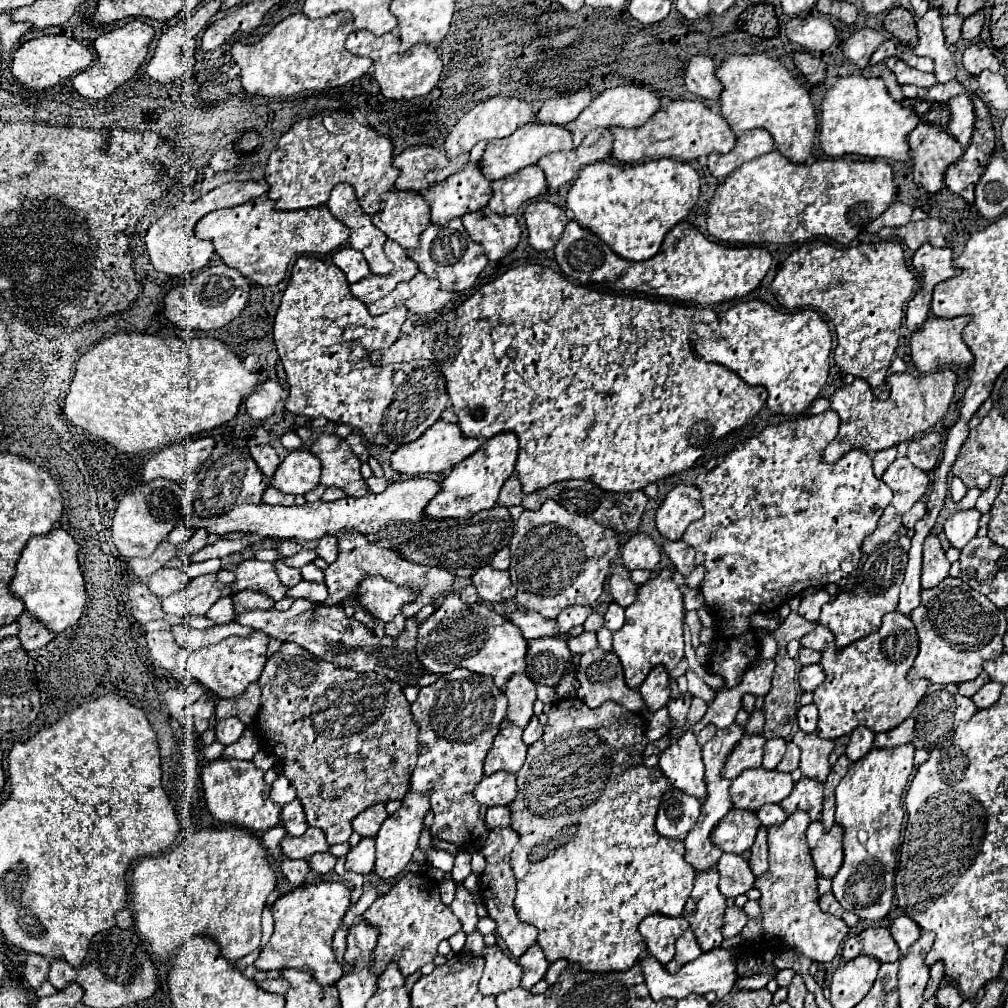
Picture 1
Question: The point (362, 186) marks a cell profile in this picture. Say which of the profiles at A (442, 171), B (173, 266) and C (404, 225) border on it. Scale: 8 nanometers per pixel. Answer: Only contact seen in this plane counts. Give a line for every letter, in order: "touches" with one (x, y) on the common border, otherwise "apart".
A: touches (397, 170)
B: touches (268, 187)
C: touches (382, 202)

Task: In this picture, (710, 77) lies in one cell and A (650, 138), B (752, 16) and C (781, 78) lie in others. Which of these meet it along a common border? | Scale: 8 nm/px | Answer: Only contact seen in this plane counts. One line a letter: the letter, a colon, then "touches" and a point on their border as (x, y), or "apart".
A: touches (699, 98)
B: apart
C: touches (719, 82)

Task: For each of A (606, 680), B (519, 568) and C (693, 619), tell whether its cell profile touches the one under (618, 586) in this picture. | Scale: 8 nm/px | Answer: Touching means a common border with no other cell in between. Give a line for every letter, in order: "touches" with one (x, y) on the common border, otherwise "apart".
A: apart
B: touches (610, 576)
C: apart

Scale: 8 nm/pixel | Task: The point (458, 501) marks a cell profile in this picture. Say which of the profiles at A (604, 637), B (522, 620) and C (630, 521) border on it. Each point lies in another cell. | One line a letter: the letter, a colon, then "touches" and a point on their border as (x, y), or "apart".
A: apart
B: apart
C: touches (502, 486)

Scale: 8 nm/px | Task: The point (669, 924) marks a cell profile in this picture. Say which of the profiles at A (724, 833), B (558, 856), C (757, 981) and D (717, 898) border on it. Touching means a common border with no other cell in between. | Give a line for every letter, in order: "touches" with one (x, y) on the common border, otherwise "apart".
A: apart
B: touches (644, 918)
C: apart
D: touches (686, 920)

